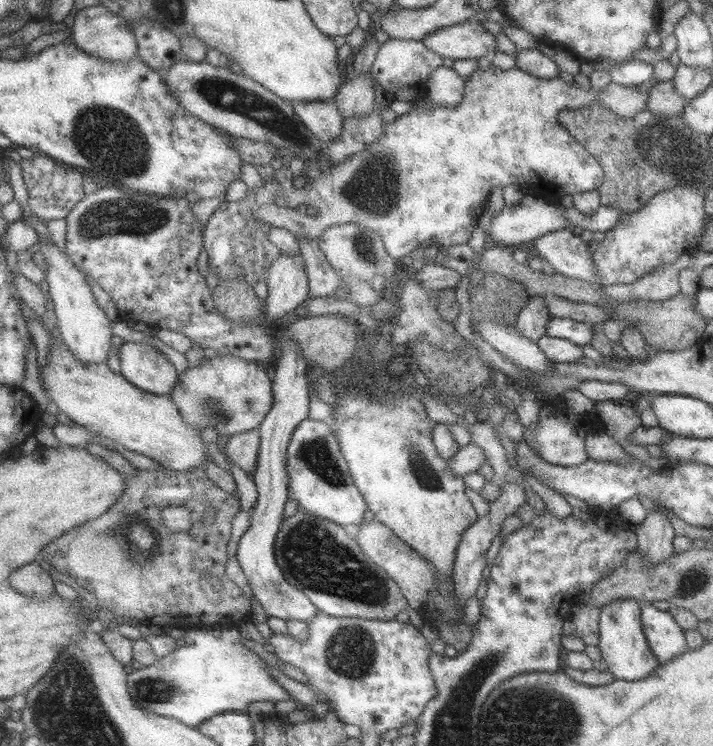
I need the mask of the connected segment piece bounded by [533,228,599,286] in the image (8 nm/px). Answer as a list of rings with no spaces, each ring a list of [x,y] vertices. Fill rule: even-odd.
[[[569,228],[535,238],[533,248],[533,254],[544,258],[555,273],[599,286],[591,261],[592,244],[583,242]]]

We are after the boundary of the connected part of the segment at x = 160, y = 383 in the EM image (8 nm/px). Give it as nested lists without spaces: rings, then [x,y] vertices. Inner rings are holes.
[[[123,342],[119,359],[122,376],[145,392],[171,395],[179,382],[179,372],[167,356],[147,343]]]

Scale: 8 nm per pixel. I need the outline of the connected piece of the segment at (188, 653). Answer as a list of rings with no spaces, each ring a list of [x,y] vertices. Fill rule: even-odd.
[[[201,626],[191,630],[191,644],[181,643],[155,664],[135,669],[129,675],[129,690],[145,710],[198,729],[214,716],[231,711],[246,712],[253,702],[269,700],[274,703],[292,698],[267,662],[243,646],[239,630],[223,630],[220,635]]]

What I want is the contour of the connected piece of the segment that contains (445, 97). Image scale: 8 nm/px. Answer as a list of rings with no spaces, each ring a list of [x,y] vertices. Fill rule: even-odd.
[[[452,67],[436,68],[425,86],[425,96],[444,107],[456,107],[463,100],[464,78]]]

